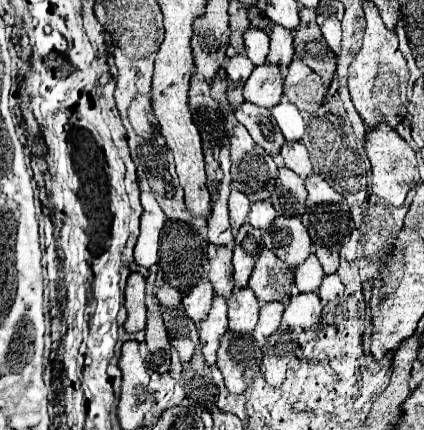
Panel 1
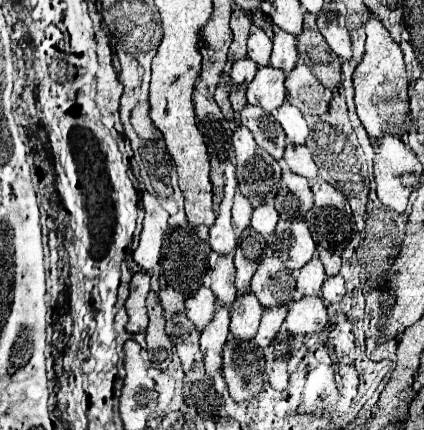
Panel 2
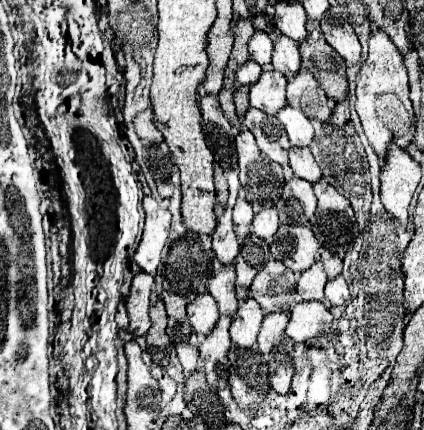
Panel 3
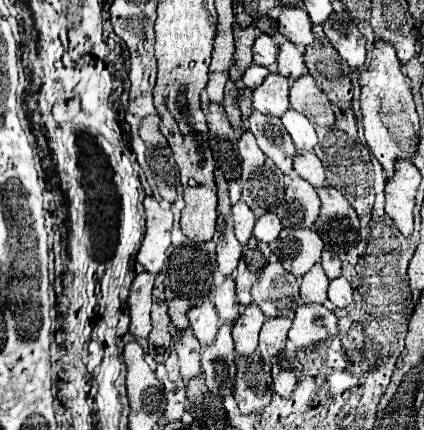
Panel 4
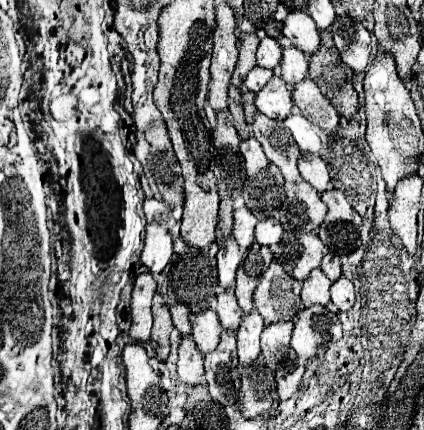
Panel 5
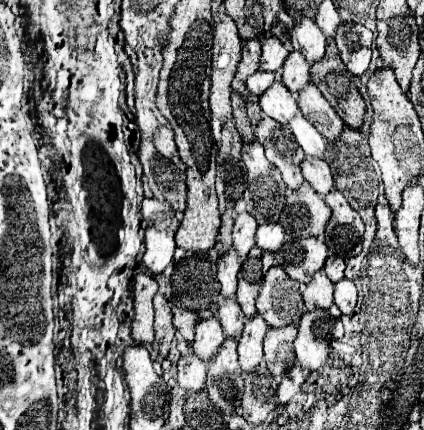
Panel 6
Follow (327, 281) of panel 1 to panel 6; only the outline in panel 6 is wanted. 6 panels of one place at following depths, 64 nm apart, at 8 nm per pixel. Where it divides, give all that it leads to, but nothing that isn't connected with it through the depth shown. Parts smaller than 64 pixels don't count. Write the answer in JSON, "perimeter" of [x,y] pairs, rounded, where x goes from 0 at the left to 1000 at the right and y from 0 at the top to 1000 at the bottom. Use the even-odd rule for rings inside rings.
{"perimeter":[[[821,647],[792,656],[788,665],[788,707],[802,716],[807,730],[825,730],[840,712],[840,693],[844,693],[844,679],[840,679],[840,660]]]}

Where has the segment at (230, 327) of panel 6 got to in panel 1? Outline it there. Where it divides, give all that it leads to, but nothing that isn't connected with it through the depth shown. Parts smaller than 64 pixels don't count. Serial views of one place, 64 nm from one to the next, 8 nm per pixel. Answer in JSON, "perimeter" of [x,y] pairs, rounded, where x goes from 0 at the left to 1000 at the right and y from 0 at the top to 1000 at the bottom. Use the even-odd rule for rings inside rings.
{"perimeter":[[[514,577],[509,595],[495,605],[491,647],[505,665],[505,679],[524,693],[542,693],[552,674],[552,619],[547,619],[547,577]]]}

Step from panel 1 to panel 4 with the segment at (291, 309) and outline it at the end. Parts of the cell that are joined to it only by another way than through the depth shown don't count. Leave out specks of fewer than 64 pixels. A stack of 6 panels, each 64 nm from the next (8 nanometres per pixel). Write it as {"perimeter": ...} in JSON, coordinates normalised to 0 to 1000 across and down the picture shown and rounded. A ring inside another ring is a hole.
{"perimeter":[[[759,707],[708,712],[698,721],[693,753],[689,753],[684,772],[679,772],[679,791],[703,814],[722,814],[722,809],[741,805],[750,791],[774,786],[769,753],[778,753],[783,740],[788,740],[788,730],[774,716],[764,716]]]}

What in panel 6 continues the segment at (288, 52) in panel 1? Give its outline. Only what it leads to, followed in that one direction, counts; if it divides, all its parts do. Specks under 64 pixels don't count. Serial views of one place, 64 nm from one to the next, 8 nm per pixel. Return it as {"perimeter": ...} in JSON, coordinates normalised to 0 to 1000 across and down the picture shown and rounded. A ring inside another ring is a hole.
{"perimeter":[[[689,121],[684,135],[670,144],[665,195],[689,219],[712,214],[731,195],[731,149],[717,140],[717,130],[708,130],[708,121]]]}

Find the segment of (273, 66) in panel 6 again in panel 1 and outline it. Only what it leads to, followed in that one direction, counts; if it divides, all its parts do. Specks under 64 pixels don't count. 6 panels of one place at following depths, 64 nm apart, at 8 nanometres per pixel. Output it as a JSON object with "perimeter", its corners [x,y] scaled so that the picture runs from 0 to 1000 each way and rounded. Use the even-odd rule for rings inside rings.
{"perimeter":[[[599,60],[585,65],[580,84],[575,84],[575,102],[580,102],[580,130],[604,149],[627,149],[627,130],[637,116],[637,88],[623,70],[608,70]]]}

